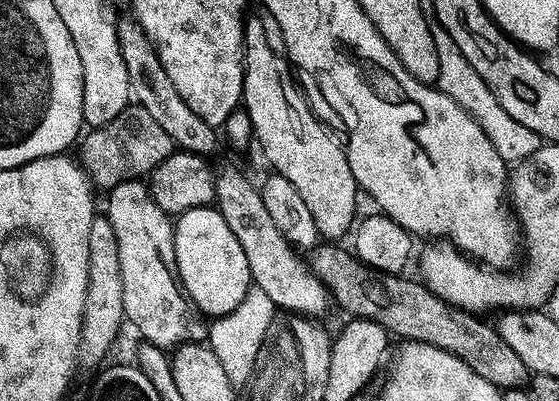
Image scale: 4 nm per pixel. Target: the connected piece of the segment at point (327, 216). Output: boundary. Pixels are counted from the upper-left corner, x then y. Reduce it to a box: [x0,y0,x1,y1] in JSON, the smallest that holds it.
[243,20,361,243]

